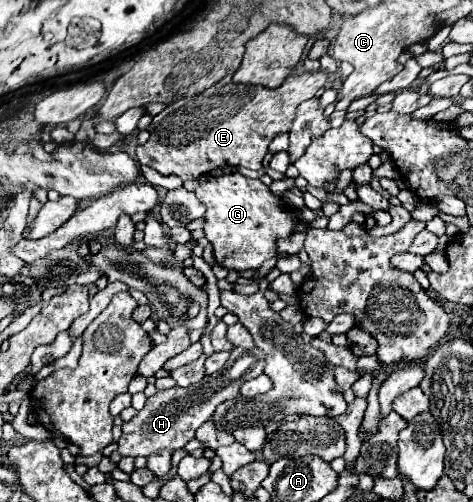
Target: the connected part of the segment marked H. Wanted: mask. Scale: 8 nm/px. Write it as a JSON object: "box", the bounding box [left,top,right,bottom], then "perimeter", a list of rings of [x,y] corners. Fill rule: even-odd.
{"box":[119,348,263,456],"perimeter":[[[253,348],[253,352],[249,354],[247,360],[251,360],[249,368],[245,374],[241,374],[239,378],[233,378],[229,380],[227,378],[227,370],[229,366],[225,366],[223,370],[219,370],[217,374],[211,374],[211,376],[205,376],[199,384],[191,384],[191,388],[181,388],[181,386],[175,386],[171,390],[163,390],[163,392],[157,392],[155,396],[147,398],[145,402],[145,408],[137,412],[137,416],[129,422],[123,422],[123,436],[119,438],[119,452],[121,456],[149,456],[161,448],[167,448],[167,450],[177,450],[177,448],[183,448],[193,436],[195,436],[195,430],[207,422],[213,414],[213,410],[225,402],[225,400],[231,400],[239,394],[239,388],[243,386],[243,382],[251,380],[251,378],[257,378],[259,374],[263,374],[263,352],[259,348]]]}

